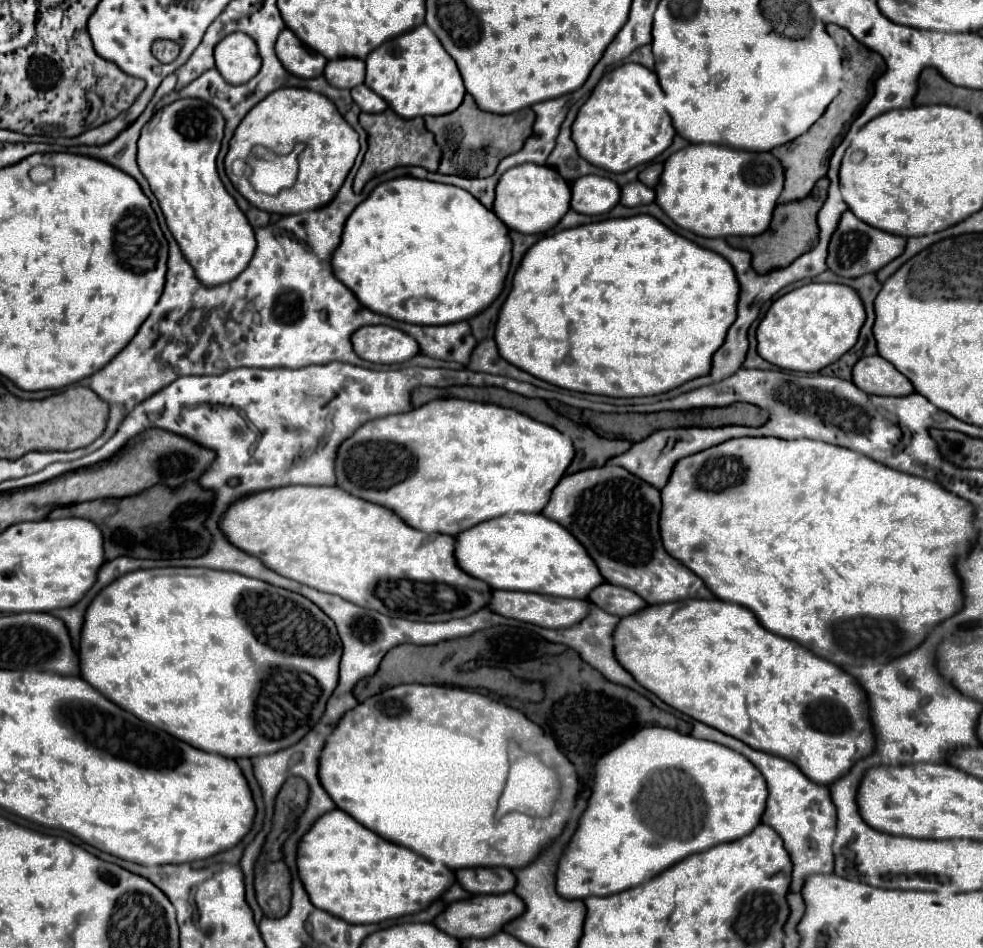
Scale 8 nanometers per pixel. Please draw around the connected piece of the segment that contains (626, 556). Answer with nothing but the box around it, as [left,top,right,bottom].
[543,466,713,604]

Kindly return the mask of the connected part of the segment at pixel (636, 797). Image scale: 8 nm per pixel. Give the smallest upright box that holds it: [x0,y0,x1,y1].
[557,726,765,900]

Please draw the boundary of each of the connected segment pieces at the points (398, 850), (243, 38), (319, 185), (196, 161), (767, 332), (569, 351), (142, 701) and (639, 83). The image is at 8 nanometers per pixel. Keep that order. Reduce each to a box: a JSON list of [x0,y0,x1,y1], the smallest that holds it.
[[297,808,455,924],[215,32,261,84],[225,88,357,216],[137,98,255,286],[757,282,865,372],[495,216,739,398],[79,568,341,760],[573,64,675,172]]

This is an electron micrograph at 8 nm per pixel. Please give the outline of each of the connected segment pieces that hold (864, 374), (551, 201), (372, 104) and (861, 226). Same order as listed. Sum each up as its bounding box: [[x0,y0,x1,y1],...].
[[853,354,915,396],[493,164,571,234],[351,84,387,114],[827,210,907,278]]

